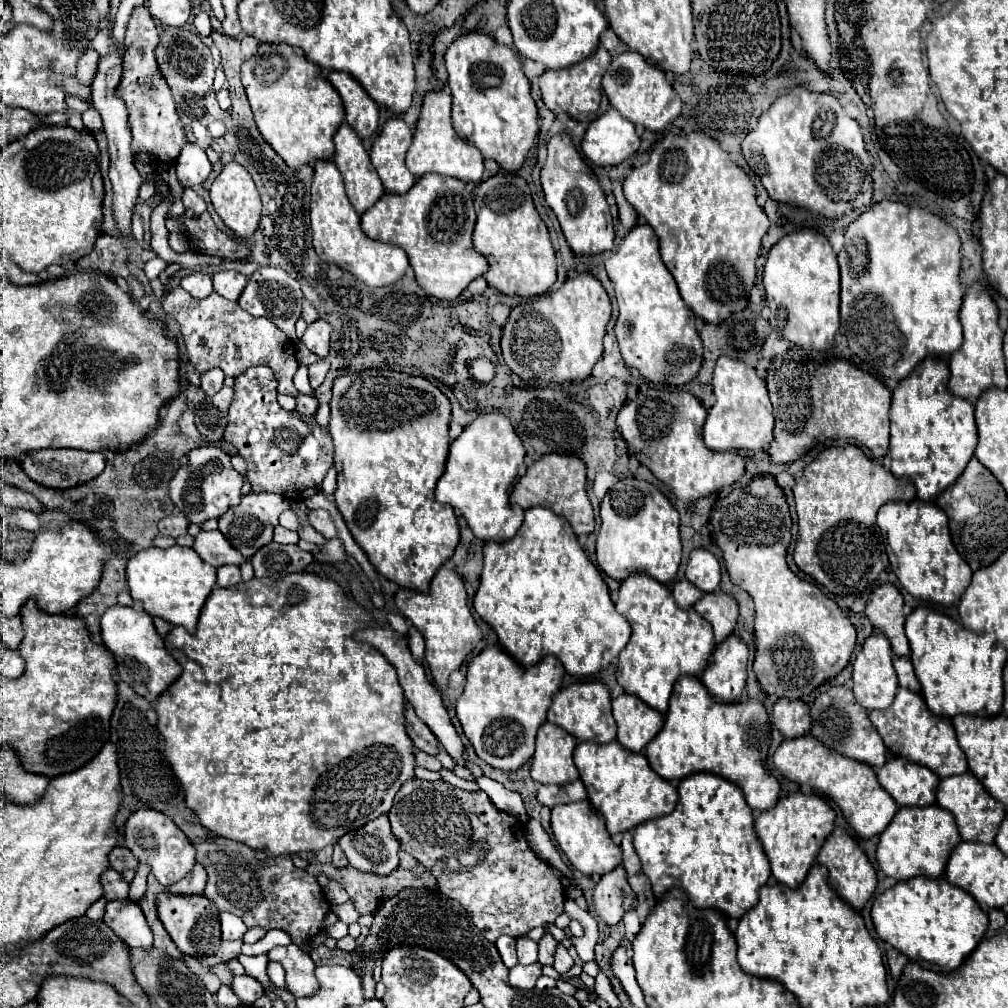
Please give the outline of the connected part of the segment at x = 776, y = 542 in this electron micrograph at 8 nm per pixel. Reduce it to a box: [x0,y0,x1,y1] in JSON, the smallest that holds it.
[710,476,856,698]

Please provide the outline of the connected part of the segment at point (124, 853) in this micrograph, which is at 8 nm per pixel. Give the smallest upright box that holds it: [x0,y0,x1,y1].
[108,846,138,872]

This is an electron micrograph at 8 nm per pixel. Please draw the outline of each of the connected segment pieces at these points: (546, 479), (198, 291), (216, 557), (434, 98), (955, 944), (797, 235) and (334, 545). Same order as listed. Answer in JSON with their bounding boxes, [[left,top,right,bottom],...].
[[510,454,594,536],[180,272,214,298],[192,530,244,568],[406,86,484,184],[872,878,988,972],[764,230,840,352],[314,538,346,564]]

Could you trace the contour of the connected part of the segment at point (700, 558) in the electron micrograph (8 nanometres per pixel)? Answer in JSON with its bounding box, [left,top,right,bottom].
[686,550,720,594]

